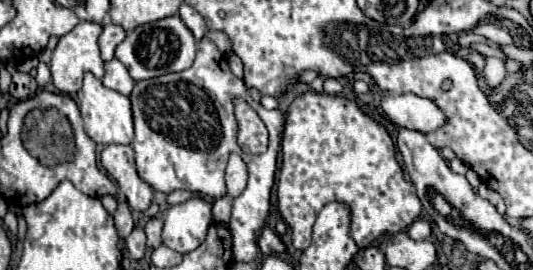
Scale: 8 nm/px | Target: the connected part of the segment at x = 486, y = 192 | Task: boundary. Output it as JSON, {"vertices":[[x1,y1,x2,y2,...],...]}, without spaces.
{"vertices":[[482,183,478,187,478,194,482,198,488,200,500,214,505,214,506,205,502,199,502,197,490,187,487,187,485,183]]}

